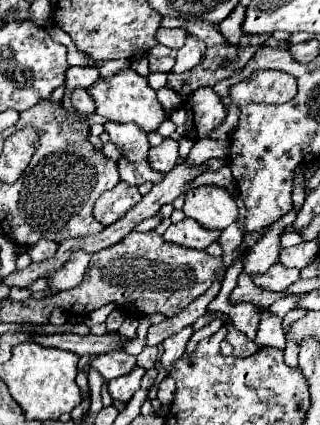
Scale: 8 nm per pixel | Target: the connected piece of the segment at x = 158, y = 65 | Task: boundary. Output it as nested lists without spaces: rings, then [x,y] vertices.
[[[165,56],[165,58],[149,58],[149,70],[151,72],[171,72],[171,66],[175,64],[173,56]]]

